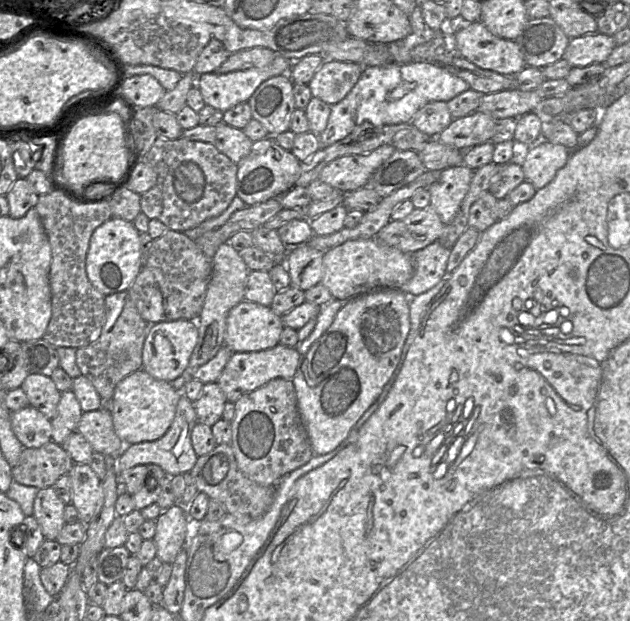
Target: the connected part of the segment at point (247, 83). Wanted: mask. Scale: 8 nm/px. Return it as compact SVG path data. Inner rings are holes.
M277 56L263 68L251 68L224 74L205 73L197 77L196 86L202 94L205 105L225 112L239 103L247 102L265 80L288 74L293 63L282 56Z

